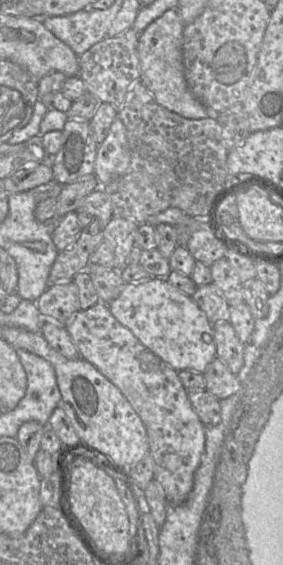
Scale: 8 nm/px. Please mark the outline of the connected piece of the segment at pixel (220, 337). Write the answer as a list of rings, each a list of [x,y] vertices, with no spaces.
[[[230,321],[213,324],[216,357],[225,363],[233,374],[238,374],[243,366],[244,344],[240,341]]]

